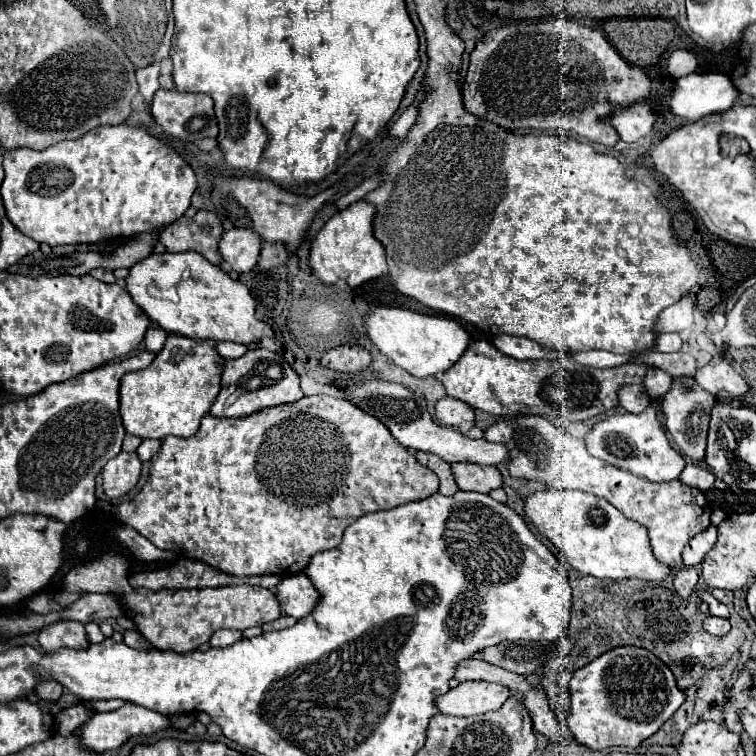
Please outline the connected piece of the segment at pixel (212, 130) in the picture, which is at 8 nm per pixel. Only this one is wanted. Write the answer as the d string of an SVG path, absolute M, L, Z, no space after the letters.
M158 89L154 93L154 101L150 105L150 113L154 121L170 135L182 139L182 141L194 141L194 139L204 139L204 137L218 137L218 123L214 117L214 107L212 107L210 95L202 93L180 93L180 91L164 91Z

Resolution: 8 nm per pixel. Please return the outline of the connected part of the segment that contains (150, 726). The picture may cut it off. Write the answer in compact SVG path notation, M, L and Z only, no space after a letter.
M126 703L124 707L120 707L112 713L96 713L94 719L90 719L86 725L80 727L78 735L80 735L80 741L86 749L94 749L98 753L104 753L104 751L110 751L110 749L118 749L122 743L126 743L134 735L154 735L156 731L168 729L170 725L172 723L170 723L168 715L162 715L158 711L150 711L146 707Z

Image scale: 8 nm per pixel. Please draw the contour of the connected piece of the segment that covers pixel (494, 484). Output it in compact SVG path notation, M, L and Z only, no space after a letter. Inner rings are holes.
M454 463L452 475L462 491L478 491L478 493L490 493L492 489L502 487L502 475L496 467L482 467L474 463Z

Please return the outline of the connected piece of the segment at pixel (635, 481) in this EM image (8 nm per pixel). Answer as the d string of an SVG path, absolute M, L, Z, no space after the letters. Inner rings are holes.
M518 415L514 419L504 419L492 425L484 433L484 439L492 443L504 443L508 447L508 471L512 477L538 479L554 489L580 489L596 497L604 497L626 517L648 527L654 555L672 569L682 565L682 549L688 545L688 541L710 525L712 511L700 489L696 489L694 505L694 489L680 481L654 483L632 475L630 471L618 469L602 459L594 459L580 439L572 437L568 431L556 427L544 417Z

